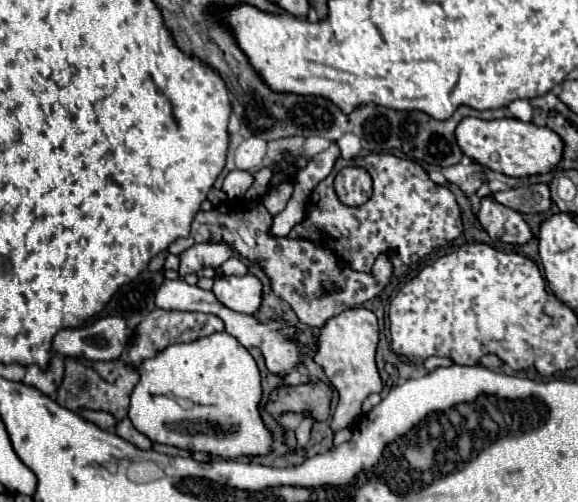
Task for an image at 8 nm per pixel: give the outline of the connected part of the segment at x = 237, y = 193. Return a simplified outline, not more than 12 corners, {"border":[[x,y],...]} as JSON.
{"border":[[234,170],[222,190],[230,200],[242,200],[252,184],[252,172]]}

